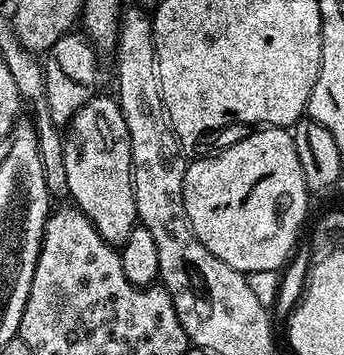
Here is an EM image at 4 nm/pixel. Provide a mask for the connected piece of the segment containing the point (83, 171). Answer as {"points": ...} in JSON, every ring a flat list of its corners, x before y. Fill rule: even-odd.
{"points":[[97,95,88,100,79,111,74,115,74,119,68,122,64,138,64,162,66,163,66,183,68,184,67,196,73,197,75,208,80,209,90,219,90,223,94,223,94,227,102,239,109,245,117,247,123,246,124,241,130,235,132,229,137,228,138,218,136,215,136,200,134,199,134,183,132,182,132,156,130,155,130,135,126,131,126,119,122,119,122,111,120,110,119,100,115,96,103,97]]}

